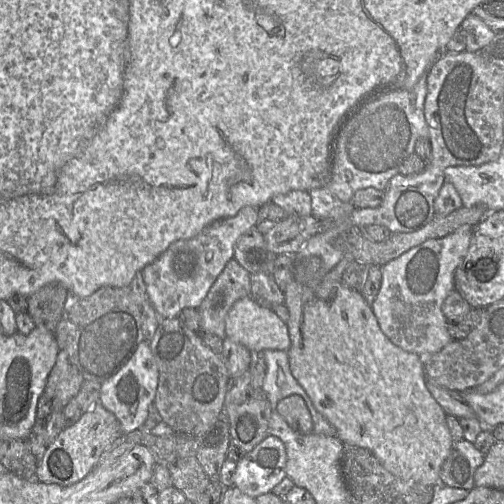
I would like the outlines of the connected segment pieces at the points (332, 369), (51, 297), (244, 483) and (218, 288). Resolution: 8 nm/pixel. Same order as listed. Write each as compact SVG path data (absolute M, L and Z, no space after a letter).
M317 256L309 257L303 262L303 267L295 264L294 278L285 290L285 305L289 309L290 319L287 322L291 346L287 351L290 370L311 398L315 408L336 428L337 437L343 442L360 446L371 451L381 464L396 477L405 481L415 481L427 485L441 485L441 467L448 457L453 440L447 426L443 408L432 396L426 386L426 373L423 359L420 355L407 352L393 344L381 330L378 320L360 291L345 286L342 282L330 281L326 274L322 274L322 262Z
M58 282L47 284L30 295L27 298L27 312L36 326L55 333L67 296L67 288Z
M269 434L238 461L234 487L252 498L269 493L287 476L286 462L285 444Z
M231 259L199 306L201 329L226 338L226 316L233 304L251 295L251 274Z

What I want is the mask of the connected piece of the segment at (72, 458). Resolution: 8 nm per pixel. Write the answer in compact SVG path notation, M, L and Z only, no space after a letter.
M100 403L95 404L77 422L65 427L48 445L34 480L60 486L71 486L80 482L97 466L104 451L122 434L116 417Z

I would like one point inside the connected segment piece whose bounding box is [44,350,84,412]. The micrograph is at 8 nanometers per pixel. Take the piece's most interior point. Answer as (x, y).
(64, 381)

